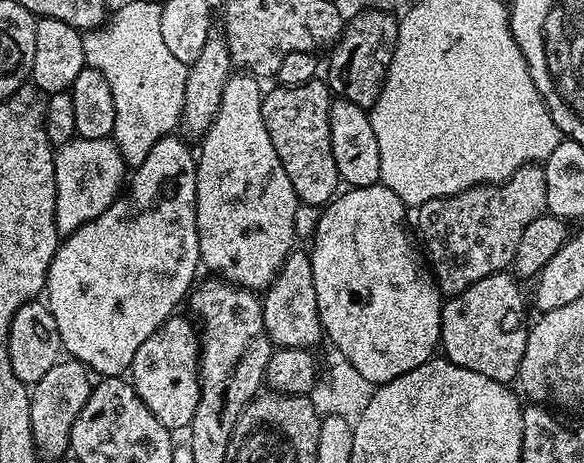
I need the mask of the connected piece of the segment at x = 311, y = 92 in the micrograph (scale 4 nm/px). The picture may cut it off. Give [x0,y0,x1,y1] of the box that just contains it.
[263,79,341,206]

